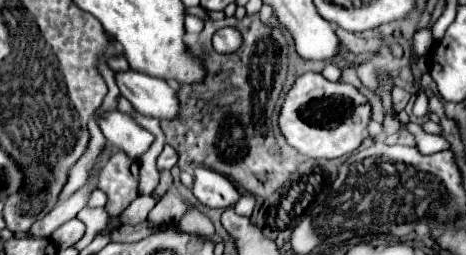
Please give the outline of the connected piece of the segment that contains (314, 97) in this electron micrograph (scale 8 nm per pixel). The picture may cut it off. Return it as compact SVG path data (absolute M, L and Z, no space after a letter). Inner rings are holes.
M305 72L295 80L279 110L279 130L287 144L307 158L339 158L359 148L365 138L371 106L353 86L329 82L321 74Z

